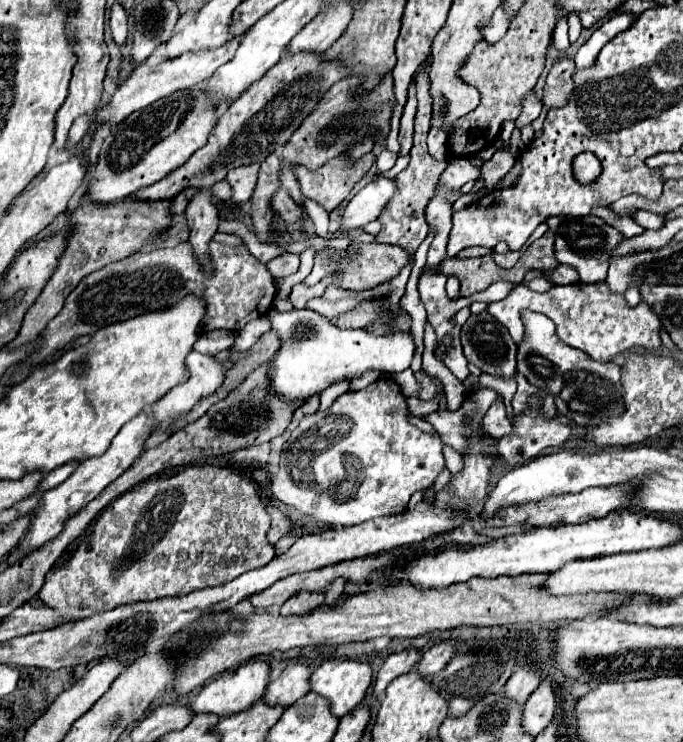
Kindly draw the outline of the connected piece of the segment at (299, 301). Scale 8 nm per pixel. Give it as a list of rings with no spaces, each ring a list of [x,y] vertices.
[[[326,276],[324,280],[320,280],[320,282],[314,284],[314,286],[306,286],[306,284],[294,286],[294,288],[292,288],[292,294],[290,294],[292,306],[294,306],[294,308],[306,308],[306,302],[308,302],[310,298],[320,296],[320,294],[324,292],[324,288],[326,288],[328,284],[332,284],[332,282],[334,282],[334,278],[332,278],[332,276]]]

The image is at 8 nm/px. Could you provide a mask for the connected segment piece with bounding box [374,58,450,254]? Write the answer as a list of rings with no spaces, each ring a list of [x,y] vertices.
[[[432,58],[428,60],[428,66],[418,70],[416,74],[416,98],[418,98],[418,110],[414,116],[414,146],[410,150],[410,164],[406,166],[404,172],[396,176],[396,194],[388,200],[388,204],[382,208],[378,220],[382,222],[382,230],[376,234],[374,242],[380,244],[394,244],[404,248],[406,252],[414,254],[422,240],[428,236],[428,230],[424,230],[424,210],[428,202],[434,198],[436,186],[440,182],[440,174],[448,168],[448,160],[434,160],[428,154],[426,148],[426,136],[430,132],[430,120],[432,120],[432,98],[430,98],[430,64]]]

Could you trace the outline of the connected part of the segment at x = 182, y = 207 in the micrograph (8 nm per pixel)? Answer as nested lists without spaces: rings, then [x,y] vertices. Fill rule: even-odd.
[[[188,188],[186,192],[182,192],[182,196],[176,196],[176,198],[172,200],[172,214],[176,216],[176,220],[184,216],[184,212],[186,212],[186,206],[188,206],[188,200],[190,200],[190,198],[194,198],[196,194],[198,194],[198,190],[192,190],[192,188]]]

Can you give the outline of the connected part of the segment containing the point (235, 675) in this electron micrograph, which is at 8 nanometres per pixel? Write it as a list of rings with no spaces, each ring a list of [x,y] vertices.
[[[262,660],[244,662],[238,666],[238,670],[226,670],[224,674],[220,674],[220,678],[214,678],[212,682],[208,682],[202,688],[202,692],[192,700],[190,706],[194,712],[212,712],[218,716],[242,712],[264,696],[266,686],[268,686],[268,678],[270,678],[270,664],[266,664]]]

